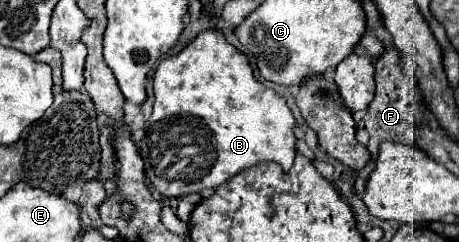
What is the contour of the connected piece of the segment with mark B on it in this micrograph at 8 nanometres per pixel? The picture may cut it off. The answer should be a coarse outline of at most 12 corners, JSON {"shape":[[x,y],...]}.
{"shape":[[223,32],[153,76],[139,144],[163,198],[263,160],[295,124]]}

